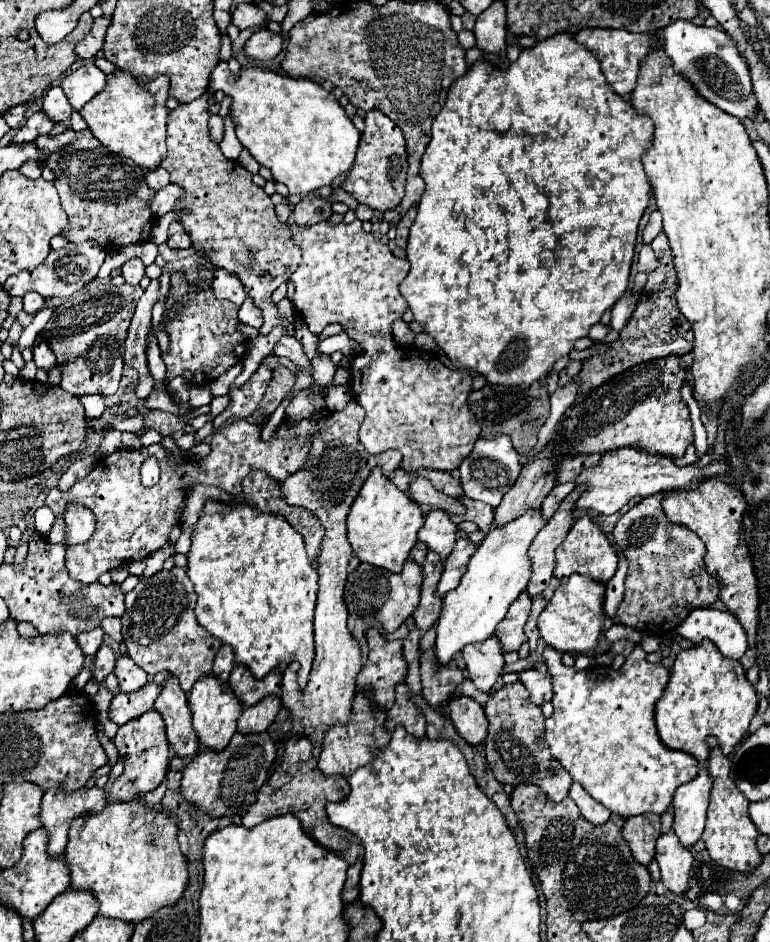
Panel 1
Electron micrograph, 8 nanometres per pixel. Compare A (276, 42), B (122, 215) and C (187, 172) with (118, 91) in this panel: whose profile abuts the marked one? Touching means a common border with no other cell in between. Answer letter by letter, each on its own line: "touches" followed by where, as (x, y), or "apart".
A: apart
B: touches (113, 151)
C: touches (165, 138)

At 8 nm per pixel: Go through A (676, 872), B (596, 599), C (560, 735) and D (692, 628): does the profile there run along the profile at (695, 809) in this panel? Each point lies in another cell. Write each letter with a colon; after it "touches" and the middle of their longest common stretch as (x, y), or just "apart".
A: touches (678, 840)
B: apart
C: touches (685, 783)
D: apart

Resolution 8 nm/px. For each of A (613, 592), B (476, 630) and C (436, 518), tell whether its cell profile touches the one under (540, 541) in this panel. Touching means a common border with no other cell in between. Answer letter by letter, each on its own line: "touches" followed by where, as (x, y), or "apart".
A: apart
B: touches (530, 556)
C: apart

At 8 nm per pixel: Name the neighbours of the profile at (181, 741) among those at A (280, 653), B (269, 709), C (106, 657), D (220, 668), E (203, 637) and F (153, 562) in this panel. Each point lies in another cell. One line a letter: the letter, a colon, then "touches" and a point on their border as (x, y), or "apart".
A: apart
B: apart
C: apart
D: apart
E: touches (180, 684)
F: apart

